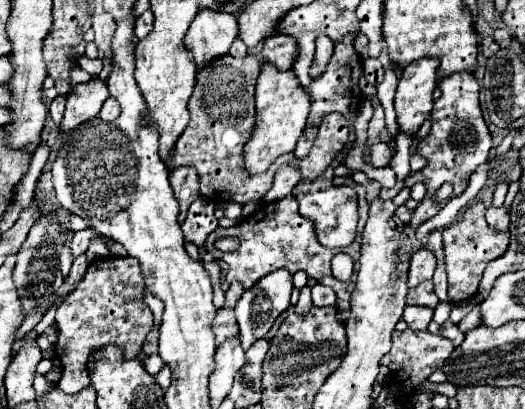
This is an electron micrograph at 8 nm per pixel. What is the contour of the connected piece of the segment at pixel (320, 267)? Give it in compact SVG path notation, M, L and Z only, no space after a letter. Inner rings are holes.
M286 196L282 200L270 202L270 204L260 204L254 214L244 218L240 226L234 228L218 228L208 236L208 252L224 266L226 270L226 282L240 282L246 290L258 282L258 278L266 276L270 270L276 270L280 266L288 268L292 274L296 270L304 270L308 276L316 278L320 284L330 286L336 292L336 310L338 310L338 320L348 320L350 316L350 294L354 288L354 280L350 278L348 282L340 282L332 276L330 270L330 260L334 256L334 250L324 248L318 238L316 238L316 226L310 218L304 218L298 212L298 202L294 202L294 196ZM226 232L232 232L238 248L234 252L220 252L214 248L214 240L224 236Z

